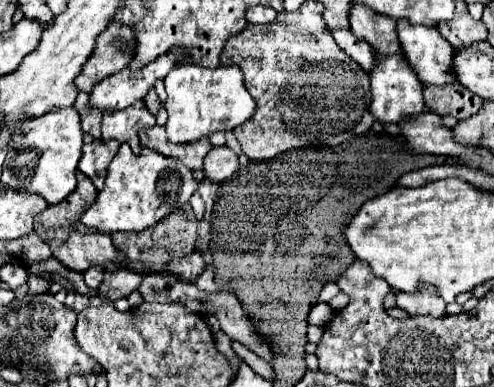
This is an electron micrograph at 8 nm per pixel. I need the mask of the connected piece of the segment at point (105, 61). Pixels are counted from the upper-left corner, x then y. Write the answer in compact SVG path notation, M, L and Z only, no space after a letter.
M111 21L107 25L107 31L99 35L91 59L87 59L83 71L77 75L75 87L79 91L89 93L95 83L127 67L127 63L133 57L133 49L135 49L133 29L119 21Z

